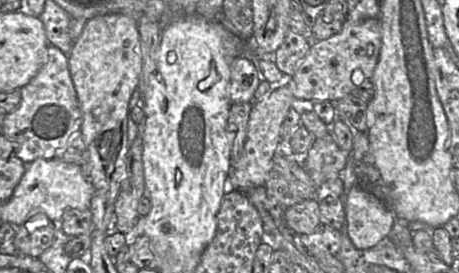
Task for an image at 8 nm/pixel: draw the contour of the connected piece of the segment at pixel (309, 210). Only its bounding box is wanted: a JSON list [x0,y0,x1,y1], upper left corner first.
[284,199,320,235]

